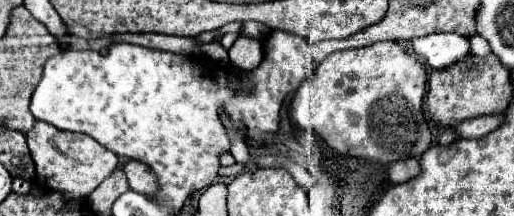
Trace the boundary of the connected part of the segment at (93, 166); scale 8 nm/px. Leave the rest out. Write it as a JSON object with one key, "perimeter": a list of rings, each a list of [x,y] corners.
{"perimeter":[[[35,122],[33,130],[27,132],[27,146],[35,162],[37,186],[51,192],[61,192],[65,200],[89,198],[89,194],[117,168],[119,158],[105,146],[97,144],[87,134],[57,130],[47,122]]]}

